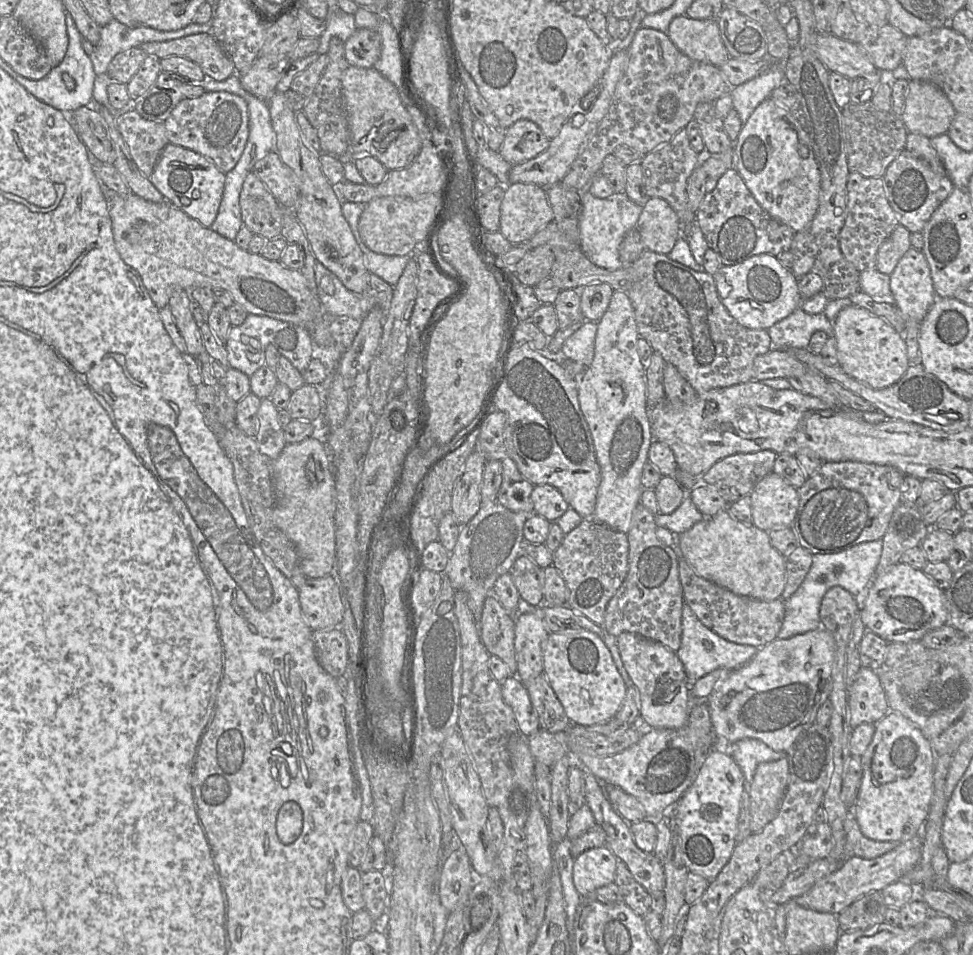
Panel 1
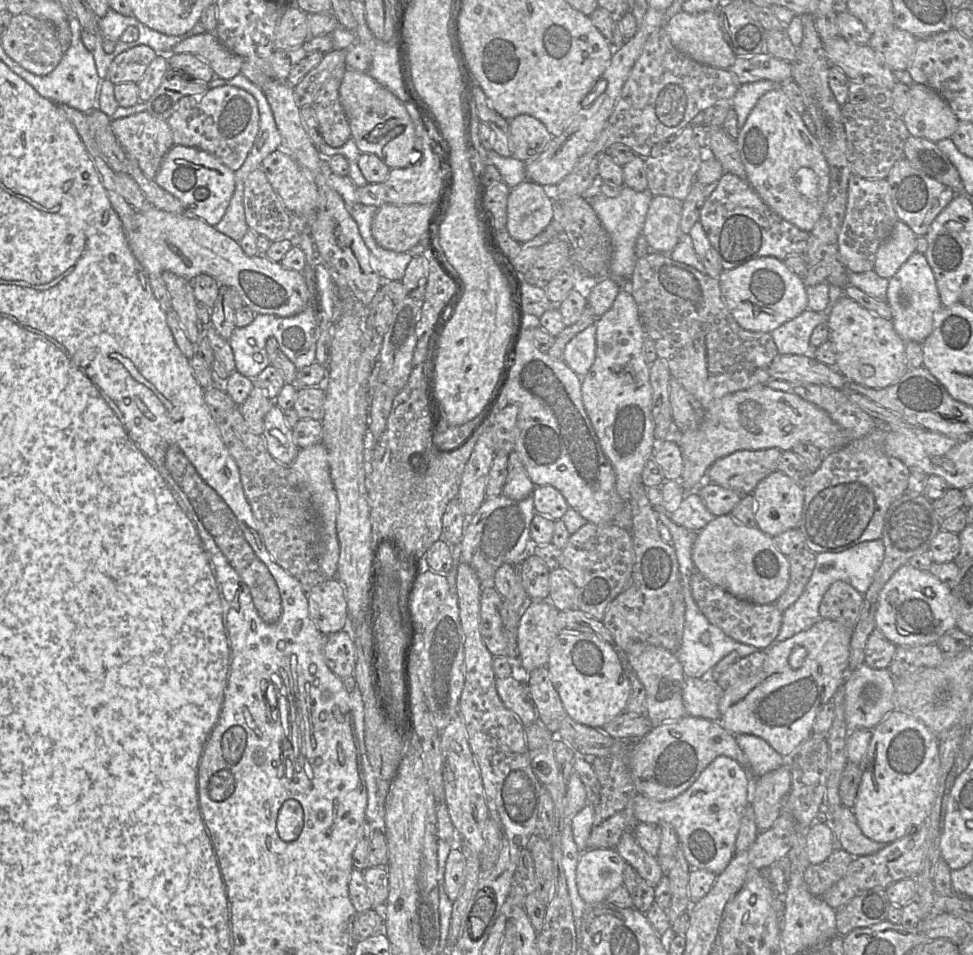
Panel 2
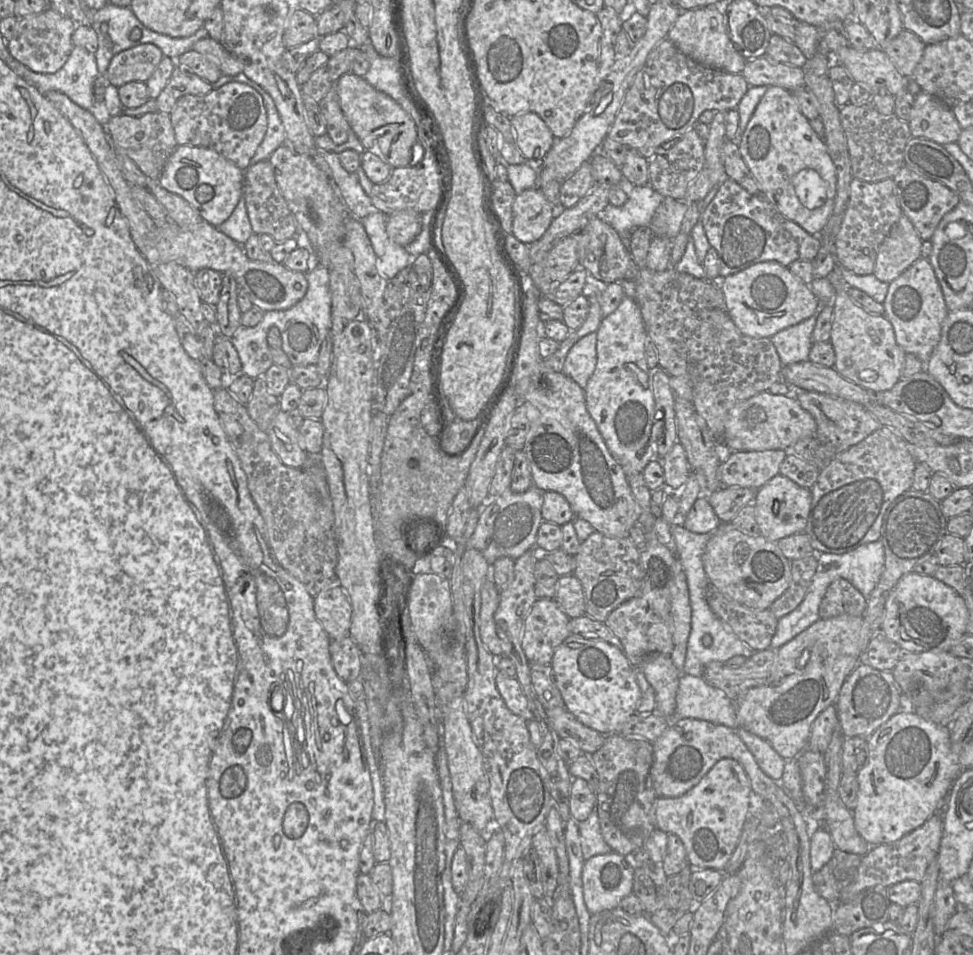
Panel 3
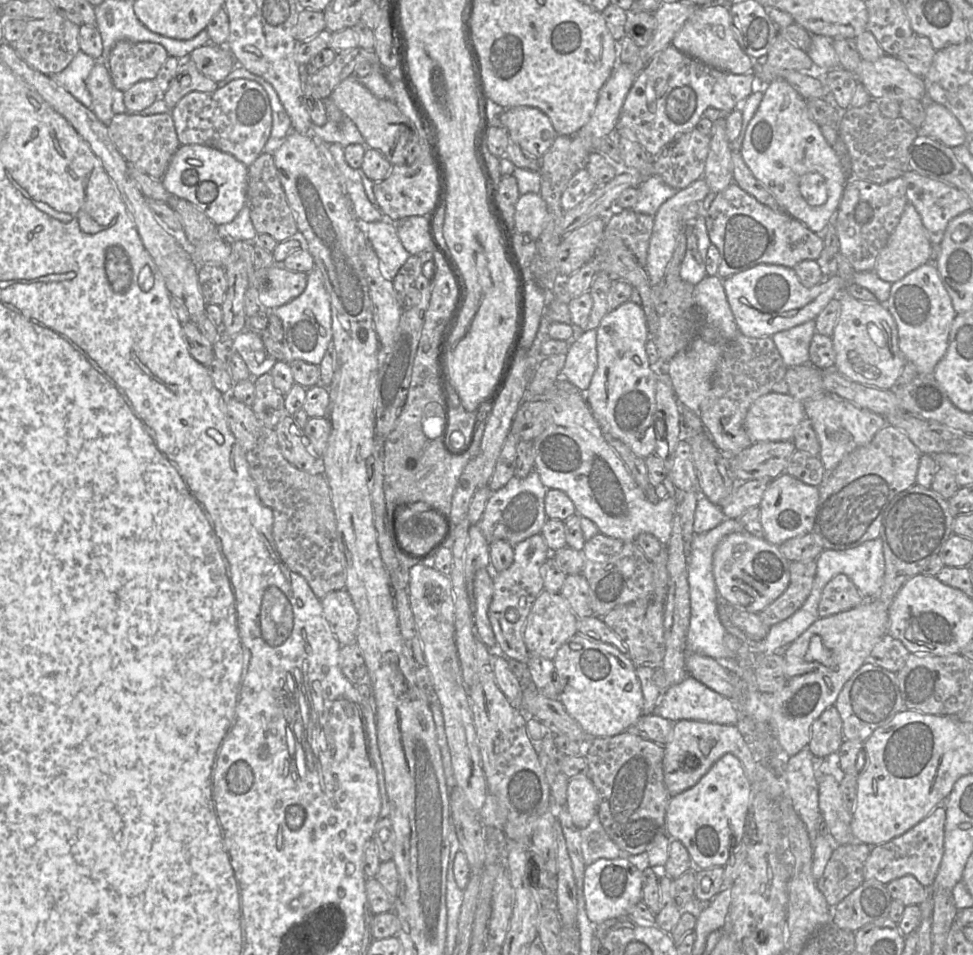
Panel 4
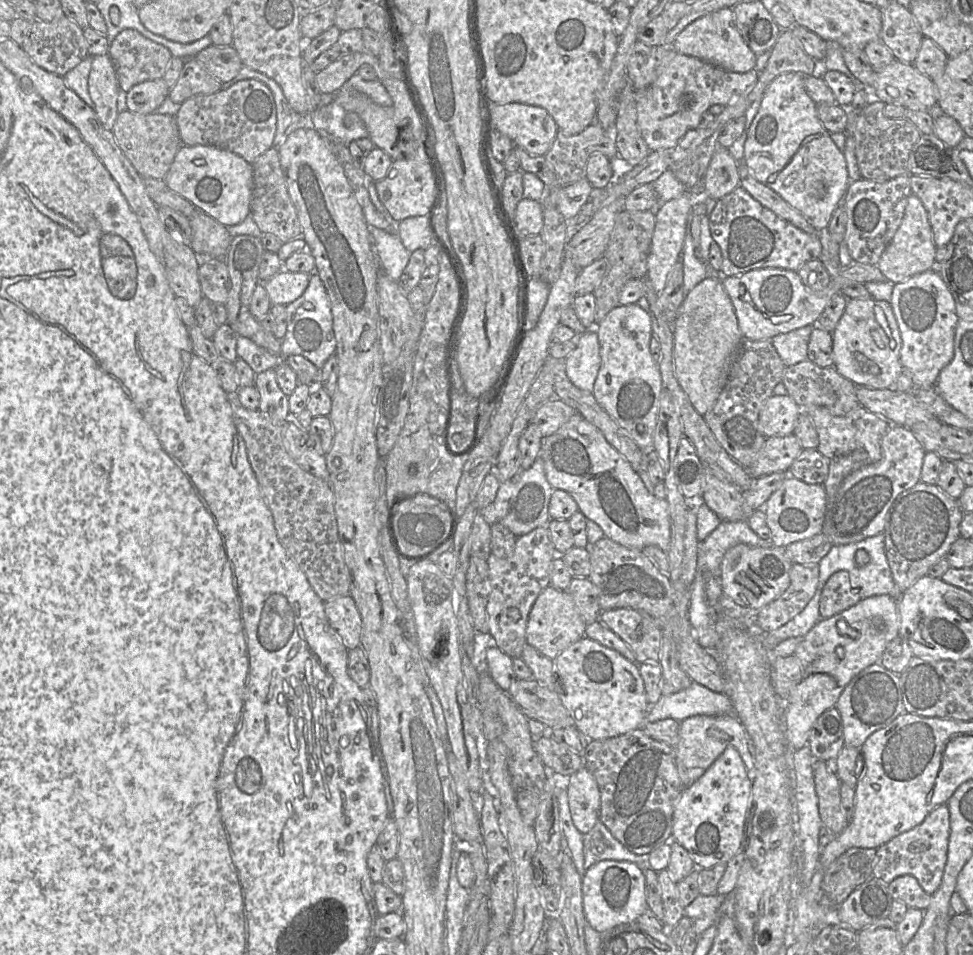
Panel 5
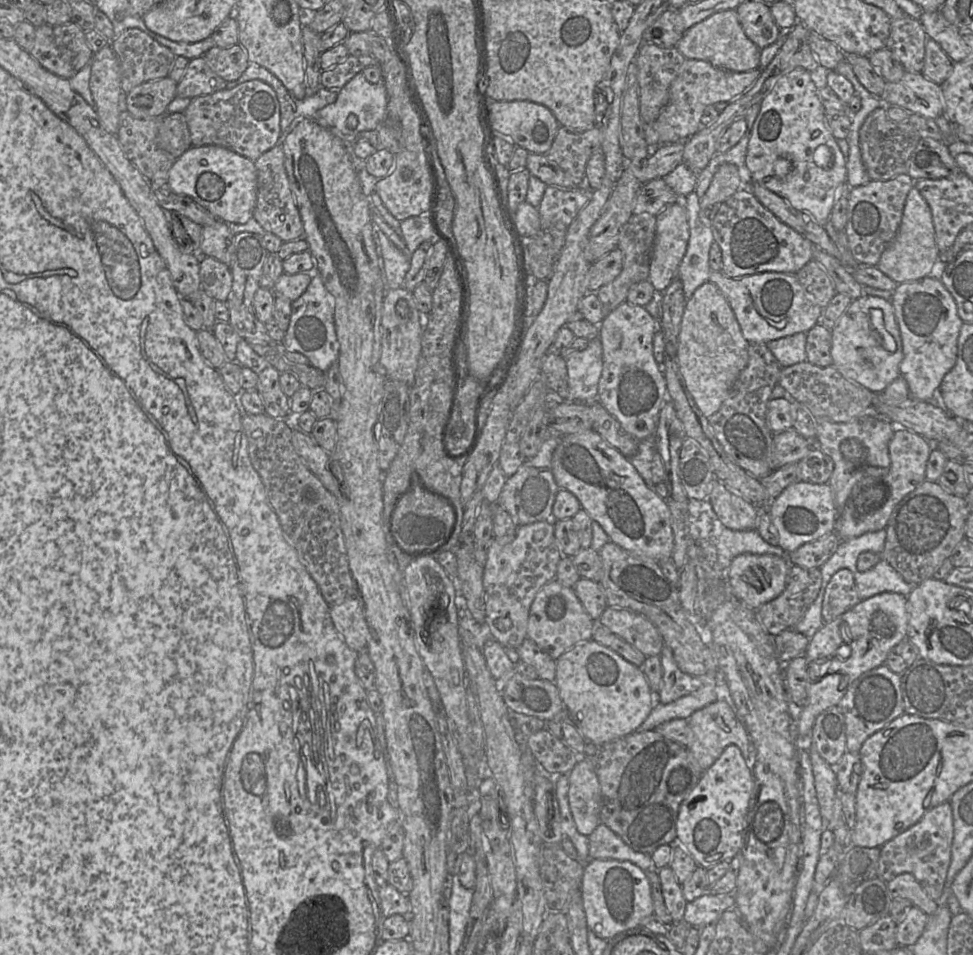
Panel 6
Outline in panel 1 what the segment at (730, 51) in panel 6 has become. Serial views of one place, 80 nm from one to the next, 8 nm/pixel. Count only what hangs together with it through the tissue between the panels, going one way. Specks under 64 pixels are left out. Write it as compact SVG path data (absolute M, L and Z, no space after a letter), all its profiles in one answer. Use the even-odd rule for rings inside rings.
M681 15L670 22L667 35L679 51L695 61L720 67L731 58L721 39L717 19L696 20Z

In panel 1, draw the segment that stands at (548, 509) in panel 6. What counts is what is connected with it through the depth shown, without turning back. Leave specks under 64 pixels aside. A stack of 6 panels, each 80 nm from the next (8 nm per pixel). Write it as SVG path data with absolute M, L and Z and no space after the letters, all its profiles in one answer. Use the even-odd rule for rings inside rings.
M497 501L482 503L477 514L461 526L454 549L443 575L446 576L454 590L463 590L468 597L468 605L474 619L479 623L485 599L492 593L495 581L503 574L509 573L517 557L522 554L526 543L523 527L530 515L513 512Z

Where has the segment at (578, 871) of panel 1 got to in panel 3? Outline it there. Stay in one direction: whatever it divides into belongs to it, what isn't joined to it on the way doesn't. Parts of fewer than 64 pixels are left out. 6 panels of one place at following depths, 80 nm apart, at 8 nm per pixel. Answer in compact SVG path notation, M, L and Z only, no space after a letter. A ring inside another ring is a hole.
M611 851L584 861L582 890L590 914L617 908L624 897L633 893L631 857Z

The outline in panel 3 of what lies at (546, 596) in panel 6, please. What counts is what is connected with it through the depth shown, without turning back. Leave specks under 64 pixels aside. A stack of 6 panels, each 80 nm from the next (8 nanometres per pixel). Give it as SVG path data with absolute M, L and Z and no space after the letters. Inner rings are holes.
M553 598L535 600L522 631L522 648L530 664L551 664L557 647L571 635L569 621Z

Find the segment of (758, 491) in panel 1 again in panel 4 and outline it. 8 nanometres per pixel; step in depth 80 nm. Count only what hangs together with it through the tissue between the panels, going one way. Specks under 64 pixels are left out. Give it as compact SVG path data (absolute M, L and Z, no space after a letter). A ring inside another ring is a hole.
M785 472L771 480L759 504L760 523L765 532L764 539L780 546L791 538L812 532L818 501L818 487L805 484Z

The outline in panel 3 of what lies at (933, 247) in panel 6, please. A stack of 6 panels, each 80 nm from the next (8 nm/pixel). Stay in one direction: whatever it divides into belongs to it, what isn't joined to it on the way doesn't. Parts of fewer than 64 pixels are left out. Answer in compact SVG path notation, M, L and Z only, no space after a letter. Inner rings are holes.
M902 213L879 247L873 274L891 283L921 257L922 239L910 219Z

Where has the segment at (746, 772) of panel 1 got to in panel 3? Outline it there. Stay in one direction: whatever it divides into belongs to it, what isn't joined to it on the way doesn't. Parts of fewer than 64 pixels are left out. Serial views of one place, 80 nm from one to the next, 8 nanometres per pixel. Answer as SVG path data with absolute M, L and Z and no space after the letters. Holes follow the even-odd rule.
M738 727L736 732L754 756L760 769L770 778L779 781L786 760L765 739L742 727Z

